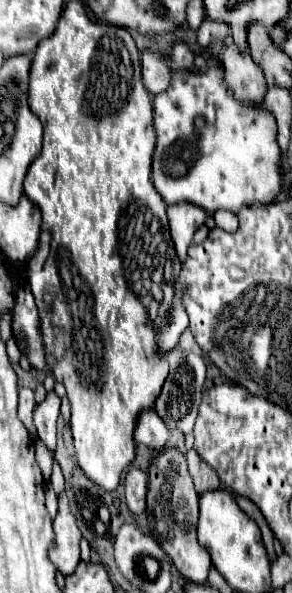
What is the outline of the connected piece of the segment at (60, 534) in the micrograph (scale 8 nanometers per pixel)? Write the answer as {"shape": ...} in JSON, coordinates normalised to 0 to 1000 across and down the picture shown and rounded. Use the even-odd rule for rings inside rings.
{"shape":[[[223,833],[202,836],[202,860],[195,870],[182,874],[182,894],[188,894],[188,927],[175,931],[175,944],[223,971],[250,968],[257,954],[271,954],[277,948],[271,914],[284,904],[264,890],[257,870],[236,860],[236,843]]]}

